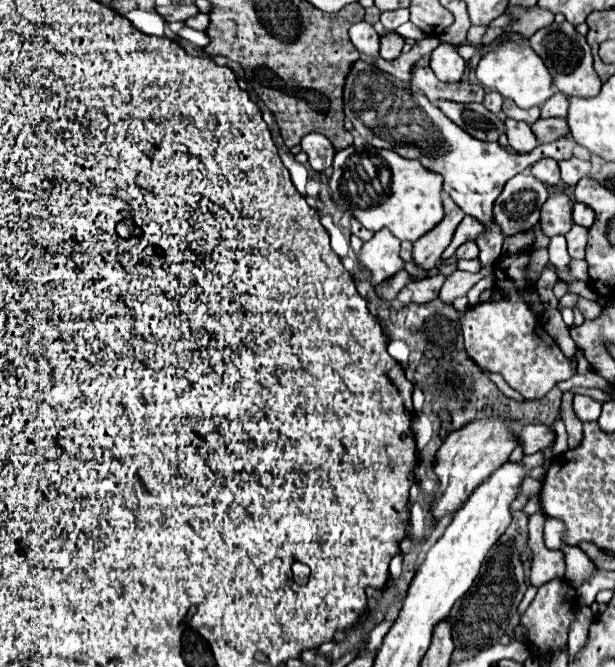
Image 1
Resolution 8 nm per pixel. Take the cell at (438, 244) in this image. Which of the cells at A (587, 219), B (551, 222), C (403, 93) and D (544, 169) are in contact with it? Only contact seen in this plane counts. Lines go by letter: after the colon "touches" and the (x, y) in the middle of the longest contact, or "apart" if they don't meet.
A: apart
B: apart
C: touches (455, 203)
D: apart

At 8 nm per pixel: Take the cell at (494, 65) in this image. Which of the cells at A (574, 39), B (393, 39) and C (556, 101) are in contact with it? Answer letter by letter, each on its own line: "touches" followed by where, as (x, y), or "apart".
A: touches (544, 63)
B: apart
C: touches (547, 99)

